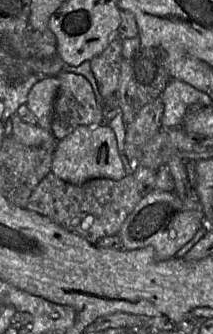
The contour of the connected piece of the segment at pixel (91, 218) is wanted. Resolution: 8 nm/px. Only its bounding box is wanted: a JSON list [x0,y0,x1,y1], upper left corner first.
[26,173,143,245]

